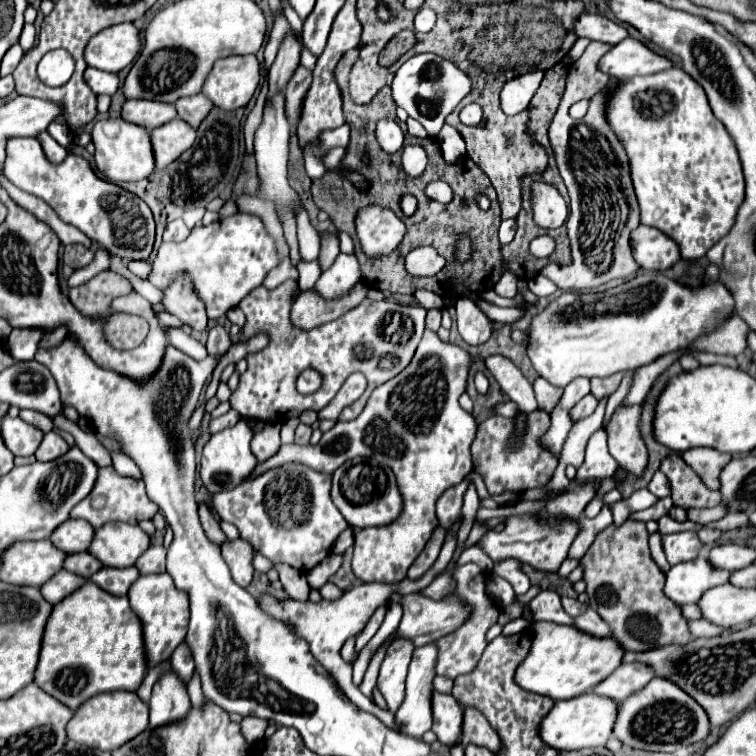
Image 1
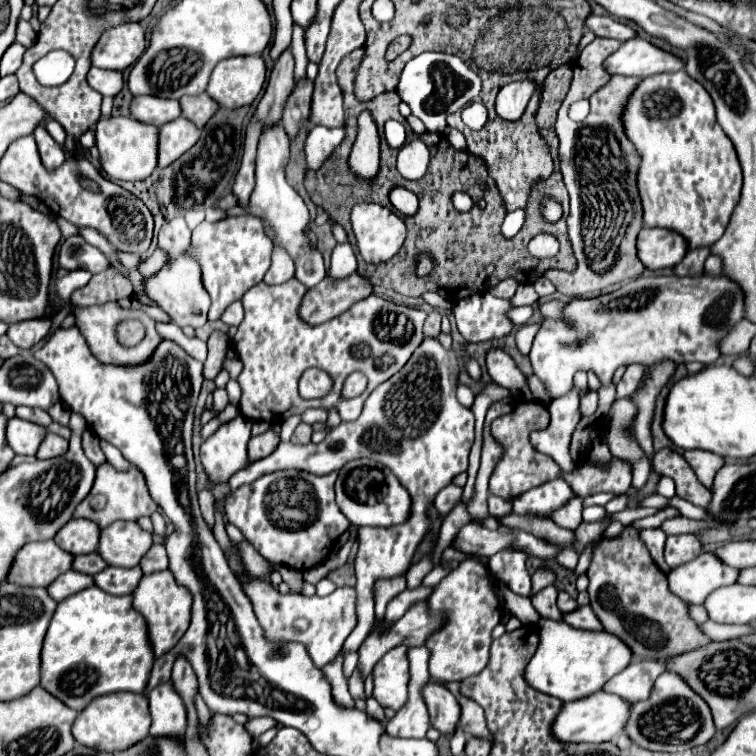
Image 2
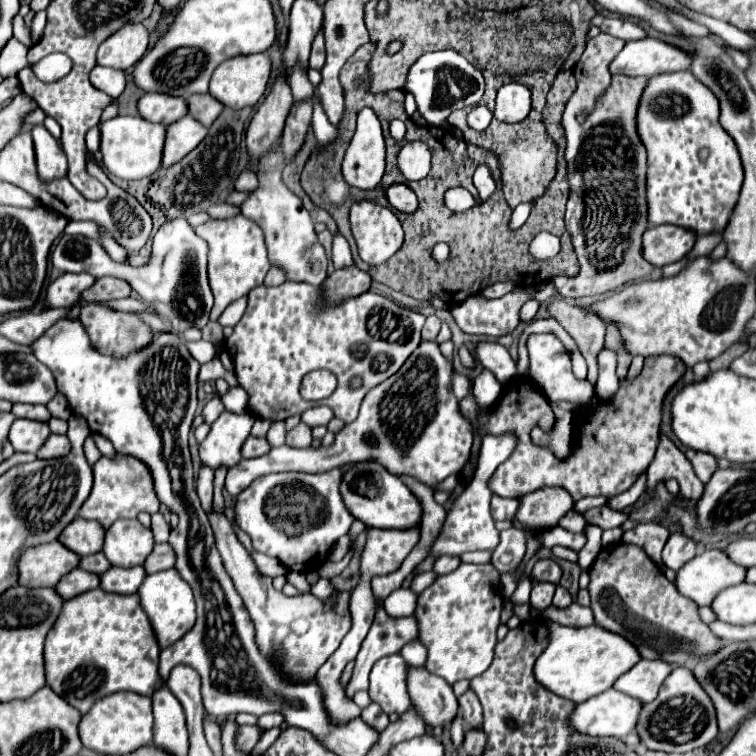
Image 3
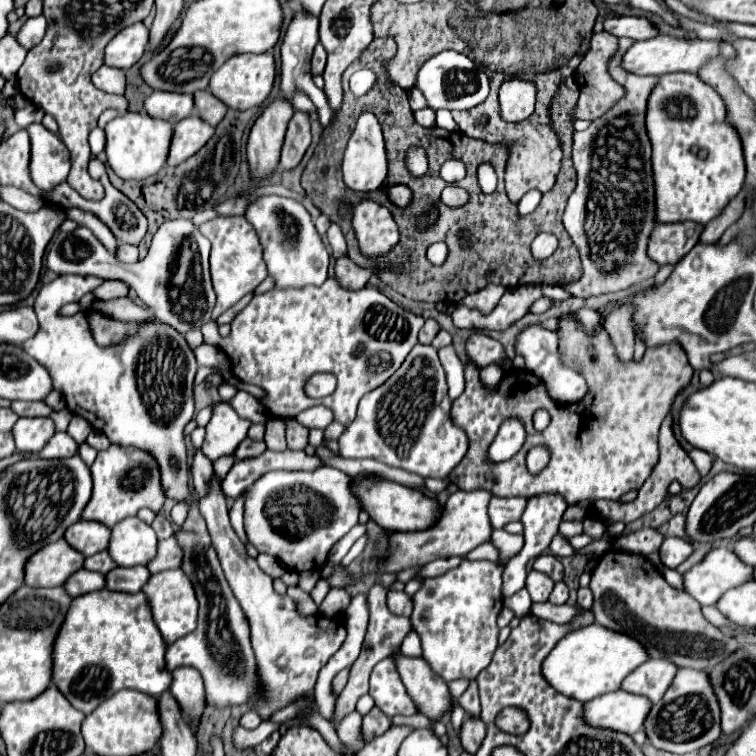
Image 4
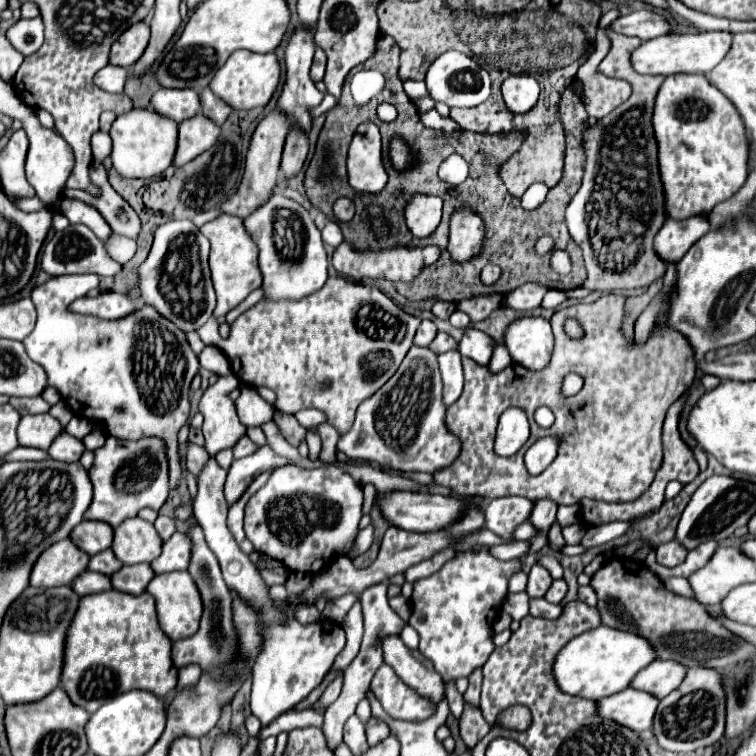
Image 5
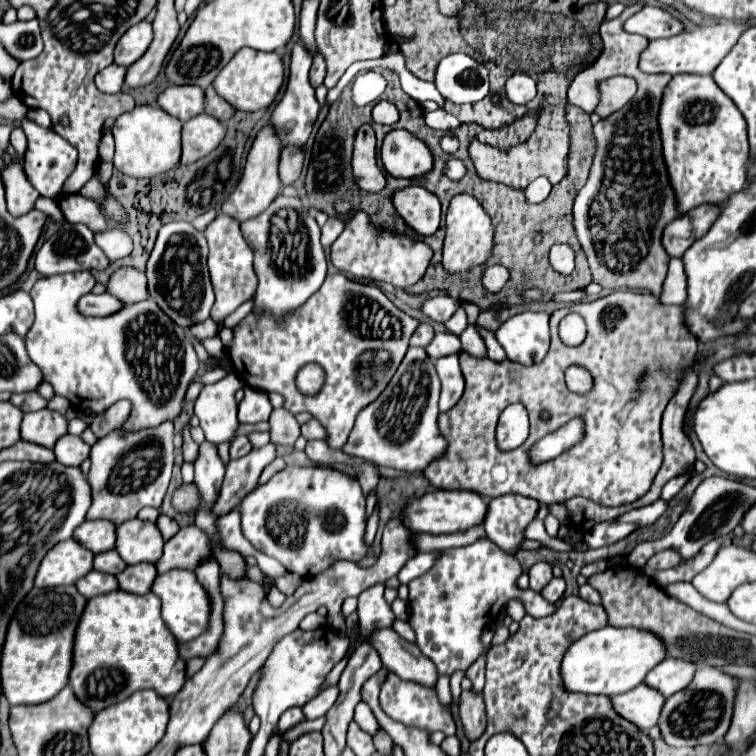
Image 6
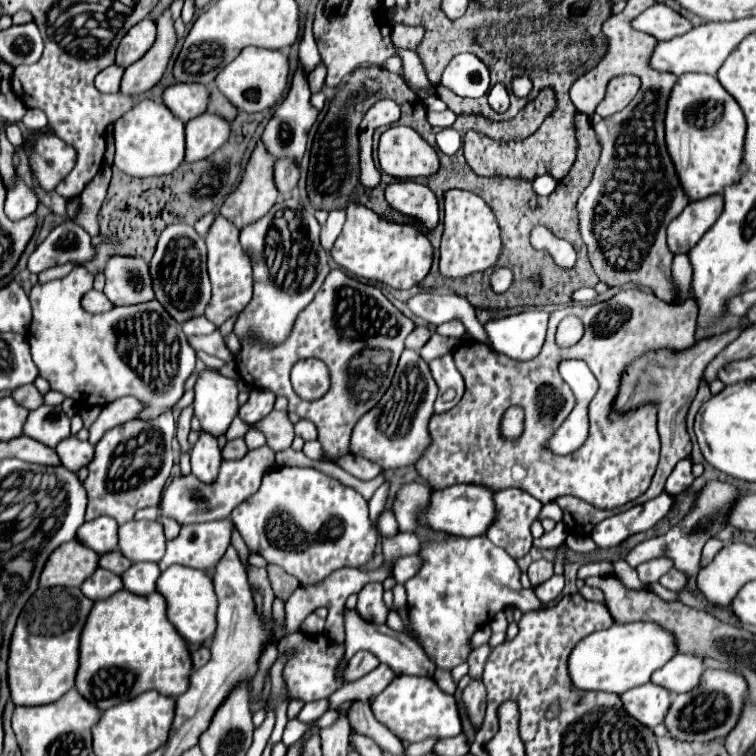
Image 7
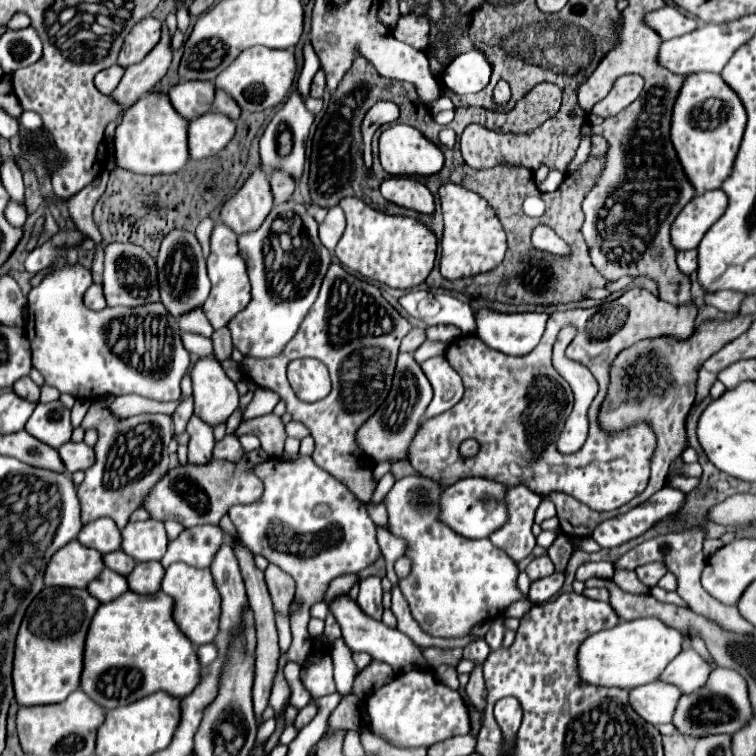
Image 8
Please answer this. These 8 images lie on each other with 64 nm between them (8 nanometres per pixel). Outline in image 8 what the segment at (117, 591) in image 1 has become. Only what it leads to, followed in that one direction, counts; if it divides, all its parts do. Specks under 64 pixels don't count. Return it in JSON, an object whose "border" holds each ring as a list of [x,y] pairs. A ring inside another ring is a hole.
{"border":[[[140,562],[132,570],[132,576],[128,576],[128,584],[132,592],[138,594],[154,594],[160,590],[162,578],[164,578],[164,568],[160,562]]]}

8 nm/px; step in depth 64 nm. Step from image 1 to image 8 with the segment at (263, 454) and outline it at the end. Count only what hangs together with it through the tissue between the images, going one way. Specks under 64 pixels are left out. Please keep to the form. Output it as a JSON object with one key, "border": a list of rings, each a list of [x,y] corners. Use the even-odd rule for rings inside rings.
{"border":[[[226,434],[222,440],[216,442],[214,452],[212,452],[212,458],[216,458],[216,460],[228,460],[228,462],[238,462],[242,458],[242,454],[244,452],[240,448],[238,438]]]}

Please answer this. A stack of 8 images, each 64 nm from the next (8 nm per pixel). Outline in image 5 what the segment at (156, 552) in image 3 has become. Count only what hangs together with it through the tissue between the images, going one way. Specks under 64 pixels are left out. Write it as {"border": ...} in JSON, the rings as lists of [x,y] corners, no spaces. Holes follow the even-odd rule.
{"border":[[[176,532],[170,540],[164,542],[162,554],[152,562],[152,570],[156,574],[186,570],[192,558],[192,538],[186,532]]]}

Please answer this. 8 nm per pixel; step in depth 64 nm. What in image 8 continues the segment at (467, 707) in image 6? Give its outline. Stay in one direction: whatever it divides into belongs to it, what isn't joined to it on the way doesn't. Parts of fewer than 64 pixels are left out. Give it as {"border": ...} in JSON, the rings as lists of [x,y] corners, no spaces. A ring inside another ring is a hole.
{"border":[[[476,664],[474,670],[470,672],[470,682],[466,686],[466,694],[472,700],[472,704],[480,710],[484,710],[486,704],[486,686],[484,686],[484,678],[482,678],[482,664]]]}

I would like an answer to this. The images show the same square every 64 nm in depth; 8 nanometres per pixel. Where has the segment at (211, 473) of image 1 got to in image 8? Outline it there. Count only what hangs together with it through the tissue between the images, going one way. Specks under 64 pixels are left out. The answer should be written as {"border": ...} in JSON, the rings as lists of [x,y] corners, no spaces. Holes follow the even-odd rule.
{"border":[[[216,356],[198,358],[190,368],[190,378],[194,388],[194,412],[210,426],[226,422],[238,408],[238,390]]]}

